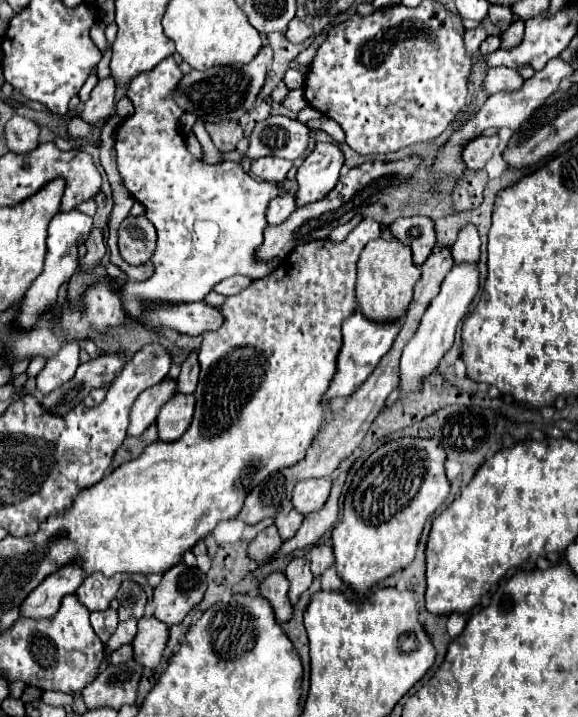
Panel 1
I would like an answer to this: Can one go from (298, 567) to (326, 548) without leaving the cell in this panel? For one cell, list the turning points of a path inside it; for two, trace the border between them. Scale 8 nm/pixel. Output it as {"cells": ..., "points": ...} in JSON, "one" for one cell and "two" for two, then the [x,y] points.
{"cells":"two","points":[[305,554],[309,558],[311,570],[314,576]]}

